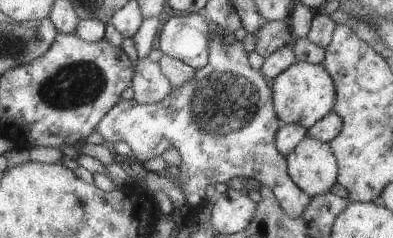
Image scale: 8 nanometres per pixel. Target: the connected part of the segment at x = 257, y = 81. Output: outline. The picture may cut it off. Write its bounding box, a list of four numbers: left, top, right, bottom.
[96,22,311,218]

